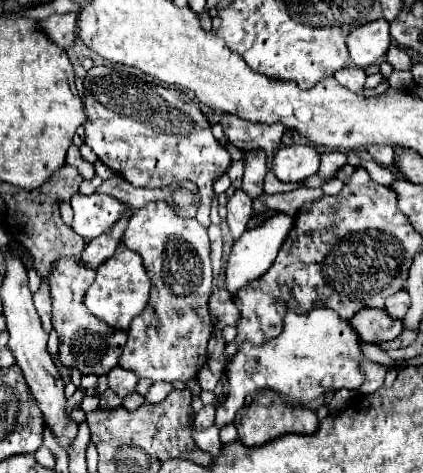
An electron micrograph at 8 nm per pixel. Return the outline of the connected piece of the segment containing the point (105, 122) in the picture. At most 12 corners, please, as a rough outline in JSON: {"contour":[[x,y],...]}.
{"contour":[[87,71],[85,145],[133,187],[195,183],[231,165],[175,87]]}

